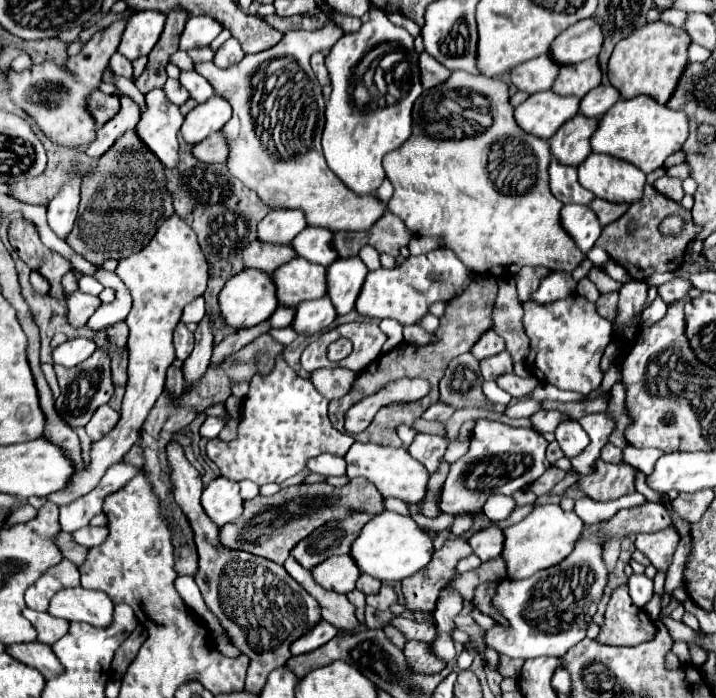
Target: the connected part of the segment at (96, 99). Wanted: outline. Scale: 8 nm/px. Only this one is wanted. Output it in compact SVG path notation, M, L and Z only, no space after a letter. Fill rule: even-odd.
M96 90L92 92L88 106L92 116L96 118L96 124L104 126L110 118L114 118L114 114L118 114L120 98L116 94L104 94L102 90Z

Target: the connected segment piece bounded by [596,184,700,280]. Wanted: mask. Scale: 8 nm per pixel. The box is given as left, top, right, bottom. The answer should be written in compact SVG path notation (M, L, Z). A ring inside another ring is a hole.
M646 186L644 188L644 196L640 202L630 204L628 212L618 218L616 222L608 224L600 238L596 240L596 246L604 248L608 252L608 256L622 264L622 268L634 278L634 280L646 280L650 278L654 272L672 272L676 268L682 266L684 262L684 252L688 242L691 242L696 236L696 232L700 232L698 226L692 224L692 216L688 210L684 210L678 202L672 202L670 198L658 194L654 190L654 186ZM668 214L680 214L680 218L684 220L682 226L682 234L674 234L674 236L664 236L658 226L662 222L662 218L666 218Z

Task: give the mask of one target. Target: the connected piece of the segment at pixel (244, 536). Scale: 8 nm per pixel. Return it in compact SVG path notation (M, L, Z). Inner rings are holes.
M356 478L356 482L348 482L340 488L326 482L302 484L282 488L274 496L256 496L252 500L246 500L244 514L220 528L218 542L230 550L244 550L268 558L276 564L284 564L284 560L290 556L290 550L322 524L334 518L348 518L354 512L368 512L372 516L378 516L384 510L384 498L378 494L376 486L372 482L366 482L364 478Z

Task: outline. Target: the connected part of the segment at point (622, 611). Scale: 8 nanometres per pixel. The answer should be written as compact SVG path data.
M628 584L614 588L596 640L610 646L638 646L642 642L650 642L654 634L654 620L642 608L634 606L628 594Z

